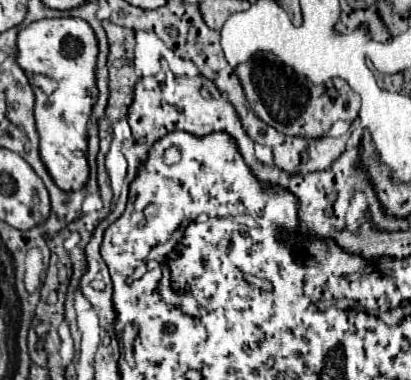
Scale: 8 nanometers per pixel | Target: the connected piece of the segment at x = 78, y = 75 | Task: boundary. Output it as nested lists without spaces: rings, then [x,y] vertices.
[[[58,17],[40,19],[18,31],[16,41],[16,63],[30,77],[48,77],[54,81],[50,93],[42,91],[34,83],[34,117],[40,135],[40,157],[60,189],[76,191],[88,181],[88,161],[86,161],[86,125],[90,119],[90,109],[96,103],[96,55],[98,41],[92,27],[84,19]]]

